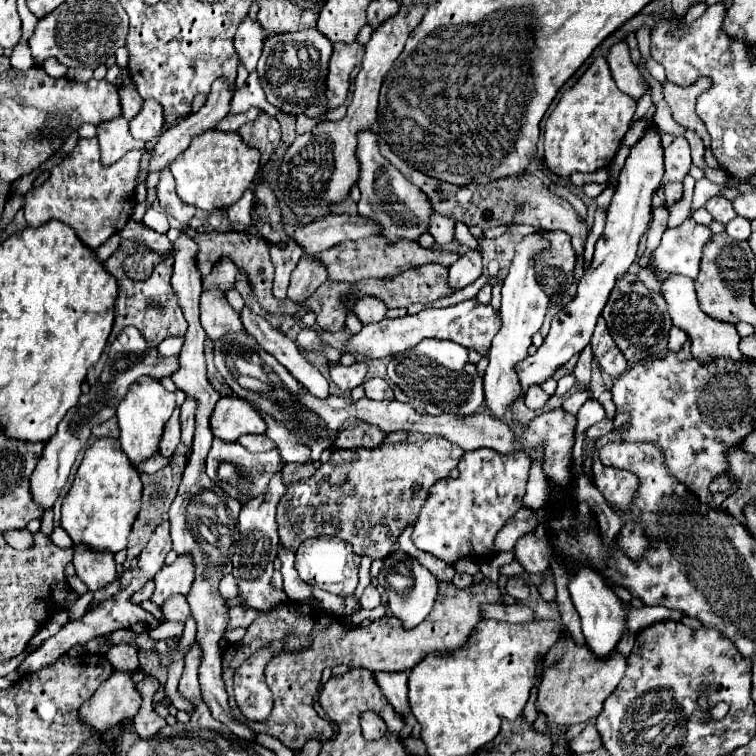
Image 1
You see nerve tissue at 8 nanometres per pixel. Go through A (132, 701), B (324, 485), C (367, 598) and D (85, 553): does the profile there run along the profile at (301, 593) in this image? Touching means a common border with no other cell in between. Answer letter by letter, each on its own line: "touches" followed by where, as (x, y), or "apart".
A: apart
B: touches (286, 547)
C: apart
D: apart

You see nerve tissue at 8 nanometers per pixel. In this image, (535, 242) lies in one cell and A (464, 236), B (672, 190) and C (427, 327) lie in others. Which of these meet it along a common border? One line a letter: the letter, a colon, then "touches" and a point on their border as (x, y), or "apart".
A: apart
B: apart
C: touches (496, 332)

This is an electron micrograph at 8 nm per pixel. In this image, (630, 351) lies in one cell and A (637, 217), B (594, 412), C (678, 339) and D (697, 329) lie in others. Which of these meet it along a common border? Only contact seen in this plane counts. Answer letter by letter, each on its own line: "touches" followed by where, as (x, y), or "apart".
A: touches (611, 291)
B: apart
C: touches (668, 337)
D: touches (667, 309)

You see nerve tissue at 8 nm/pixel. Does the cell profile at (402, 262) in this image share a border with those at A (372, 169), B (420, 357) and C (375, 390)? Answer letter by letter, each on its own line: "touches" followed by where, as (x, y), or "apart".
A: touches (398, 241)
B: apart
C: apart

